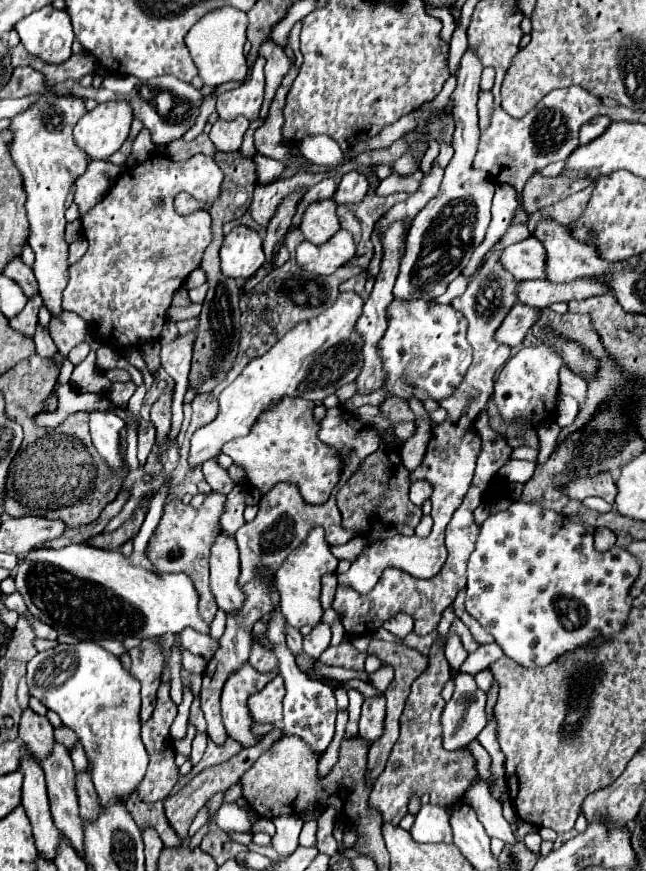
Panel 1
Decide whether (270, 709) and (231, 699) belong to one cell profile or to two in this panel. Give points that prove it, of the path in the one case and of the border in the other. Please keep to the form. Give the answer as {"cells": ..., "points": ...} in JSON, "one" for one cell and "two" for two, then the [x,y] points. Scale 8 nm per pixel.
{"cells":"two","points":[[253,723],[250,711],[248,710],[248,698],[250,694],[262,690],[275,677]]}

